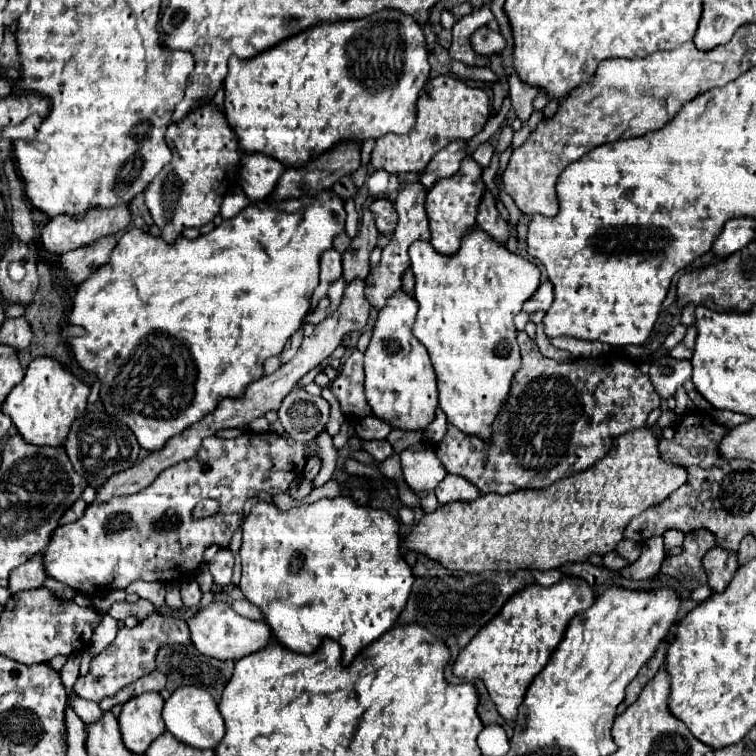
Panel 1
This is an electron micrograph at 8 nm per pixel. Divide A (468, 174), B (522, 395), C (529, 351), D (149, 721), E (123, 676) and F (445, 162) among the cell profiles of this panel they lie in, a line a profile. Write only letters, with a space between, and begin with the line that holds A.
A
B C
D
E
F

